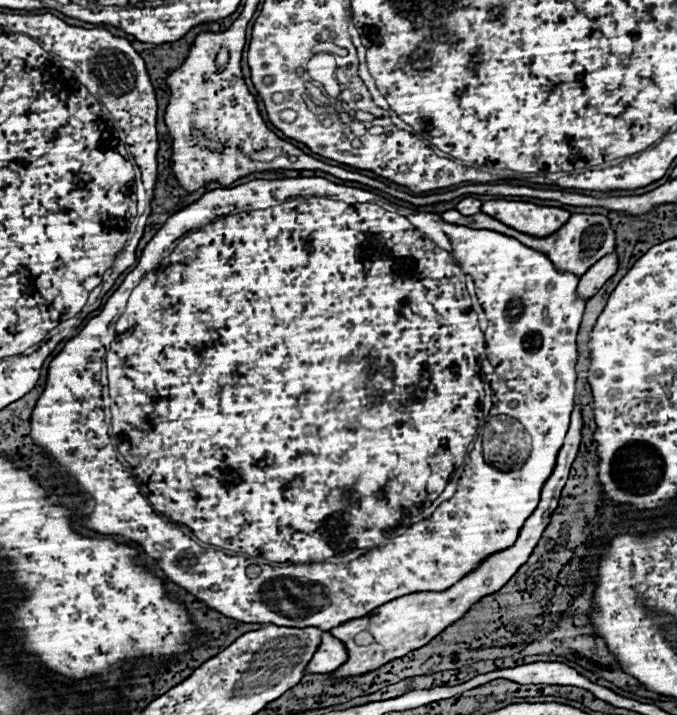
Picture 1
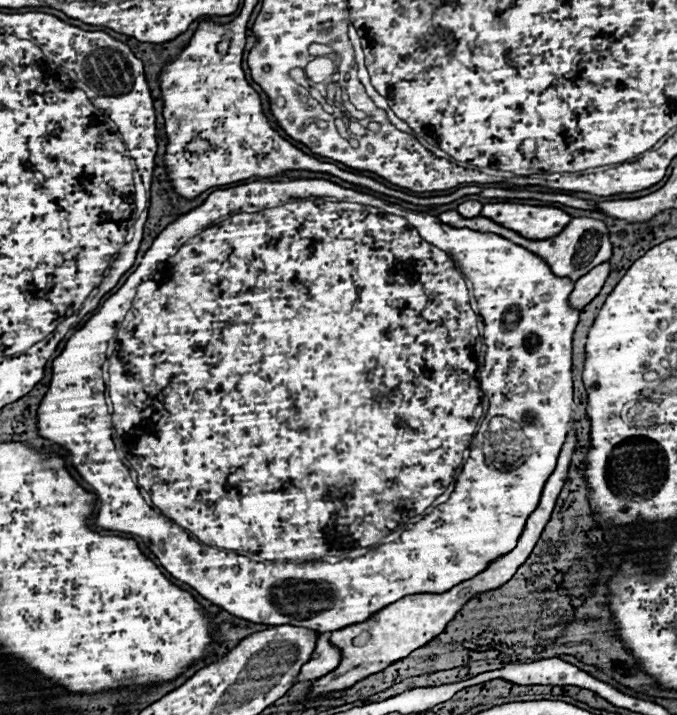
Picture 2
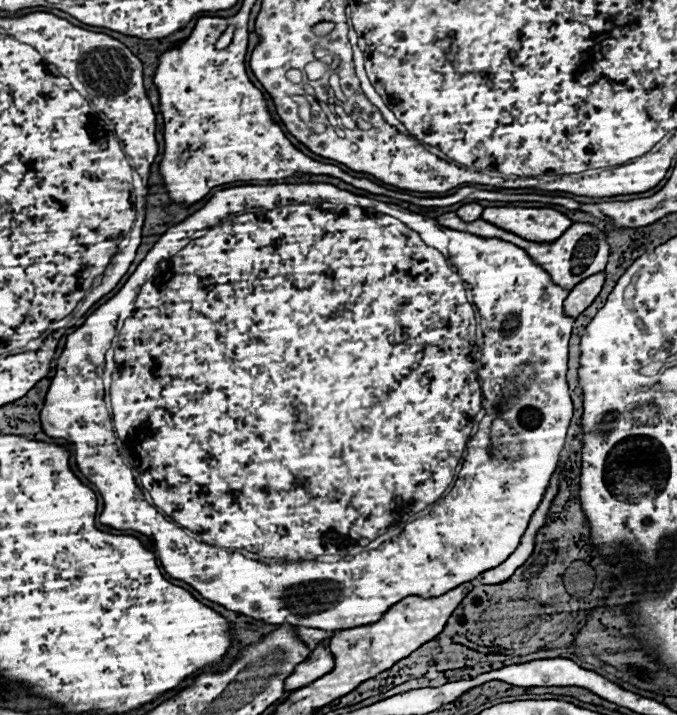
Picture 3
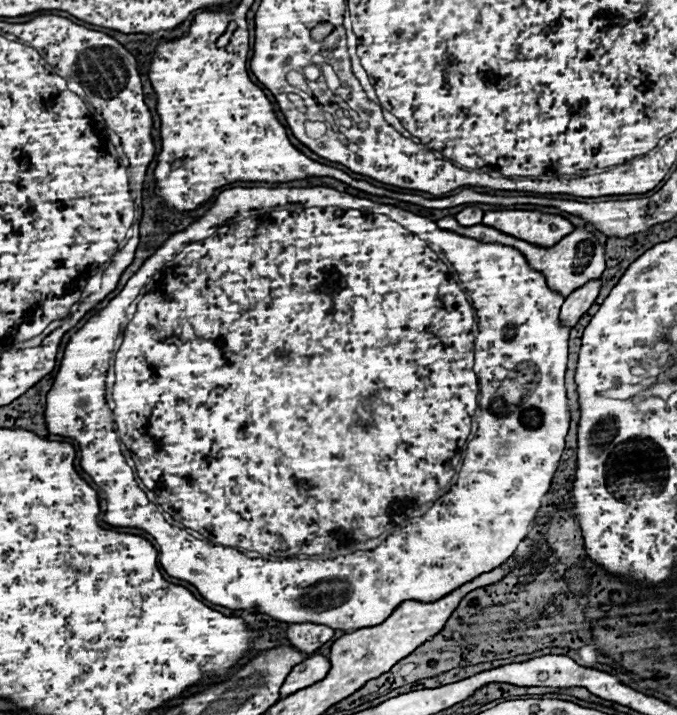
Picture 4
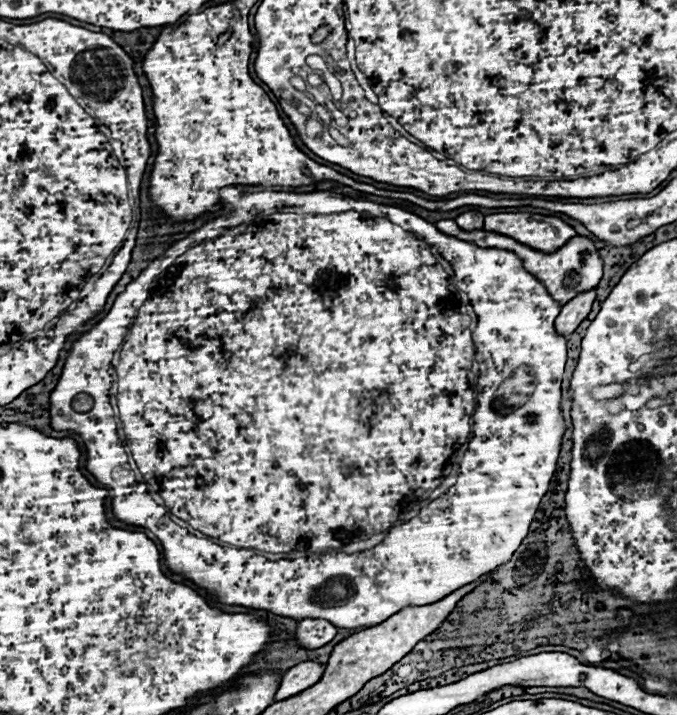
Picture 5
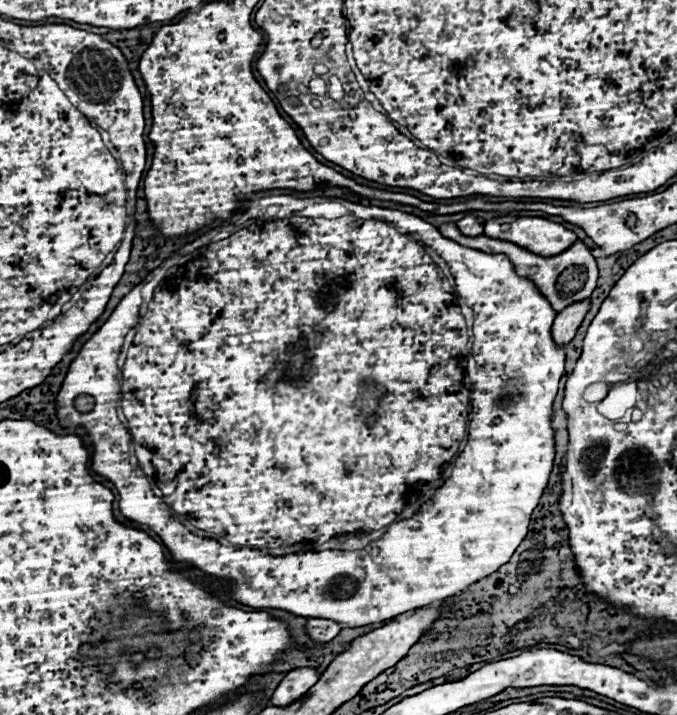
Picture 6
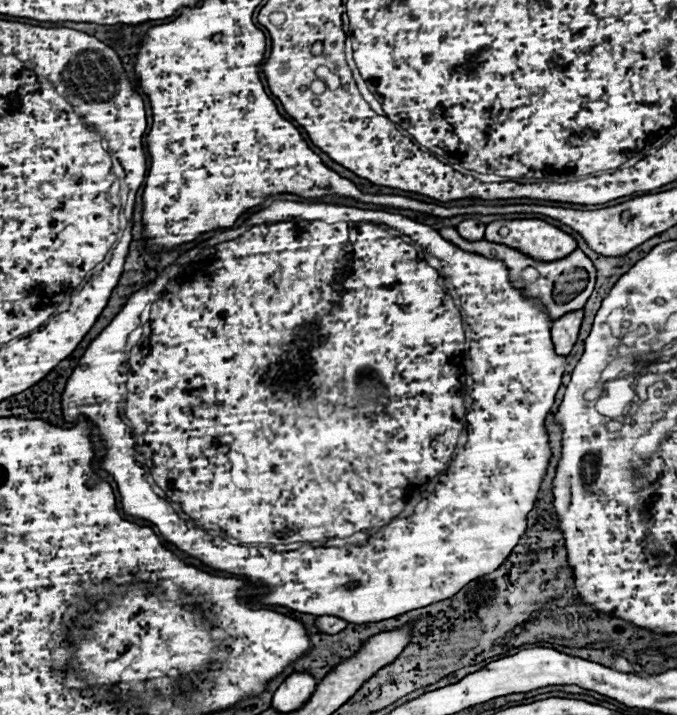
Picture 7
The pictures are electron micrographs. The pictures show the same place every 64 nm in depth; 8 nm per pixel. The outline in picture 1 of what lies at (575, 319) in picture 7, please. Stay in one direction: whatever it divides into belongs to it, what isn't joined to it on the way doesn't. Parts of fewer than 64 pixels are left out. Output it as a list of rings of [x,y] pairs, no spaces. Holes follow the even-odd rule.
[[[614,252],[608,254],[606,258],[602,258],[602,260],[598,260],[584,276],[580,276],[576,294],[578,294],[580,298],[584,298],[584,300],[592,298],[592,296],[602,288],[602,284],[604,284],[610,276],[614,276],[614,270],[618,268],[618,266],[616,266],[616,260],[618,260],[618,258],[616,258]]]

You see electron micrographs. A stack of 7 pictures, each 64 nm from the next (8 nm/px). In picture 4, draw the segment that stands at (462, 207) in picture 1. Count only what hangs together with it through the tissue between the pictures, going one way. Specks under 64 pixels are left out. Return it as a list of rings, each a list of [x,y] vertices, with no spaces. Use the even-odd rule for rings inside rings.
[[[464,208],[462,212],[456,214],[456,220],[462,226],[476,226],[476,224],[482,222],[482,214],[484,212],[480,208]]]

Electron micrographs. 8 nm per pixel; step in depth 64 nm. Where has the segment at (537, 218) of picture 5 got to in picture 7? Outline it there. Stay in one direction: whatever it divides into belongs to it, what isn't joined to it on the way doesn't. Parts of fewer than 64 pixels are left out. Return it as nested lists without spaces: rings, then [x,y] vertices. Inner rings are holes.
[[[500,220],[486,226],[488,242],[504,244],[514,250],[520,250],[522,254],[528,254],[530,258],[538,258],[542,262],[554,262],[560,258],[566,258],[576,250],[576,240],[562,232],[556,226],[550,226],[544,220]],[[502,226],[510,228],[510,234],[502,238],[498,230]]]

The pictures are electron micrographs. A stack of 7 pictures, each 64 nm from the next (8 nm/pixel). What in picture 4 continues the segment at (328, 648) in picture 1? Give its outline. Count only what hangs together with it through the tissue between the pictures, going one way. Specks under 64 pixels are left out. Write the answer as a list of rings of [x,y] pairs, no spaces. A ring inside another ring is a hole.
[[[314,654],[314,656],[306,658],[304,662],[296,664],[280,688],[280,698],[286,698],[288,694],[294,694],[302,688],[308,688],[308,686],[320,682],[326,676],[326,672],[330,670],[328,664],[330,662],[320,654]]]

